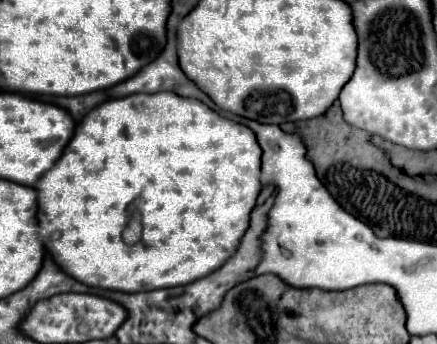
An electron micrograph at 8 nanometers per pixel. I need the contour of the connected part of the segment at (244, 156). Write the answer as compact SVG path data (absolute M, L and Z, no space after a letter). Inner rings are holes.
M172 91L166 93L136 93L122 99L110 99L94 107L78 125L74 131L72 141L64 147L60 159L36 181L34 189L38 191L38 235L42 241L42 247L46 253L52 255L54 263L72 279L82 281L88 287L100 287L110 291L124 291L124 293L136 293L136 291L148 291L148 289L162 289L162 287L176 287L186 285L188 281L196 281L212 269L220 267L232 253L236 251L236 241L240 241L240 233L248 229L248 209L256 203L256 197L260 193L260 147L256 145L256 135L240 123L234 123L230 119L220 117L210 107L196 99L184 99ZM132 205L141 216L142 236L136 245L126 245L122 241L122 231L128 225L132 217L130 207Z

